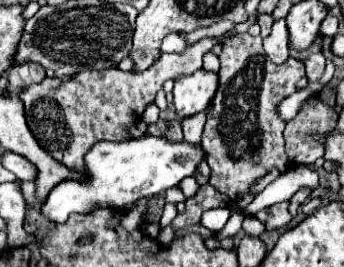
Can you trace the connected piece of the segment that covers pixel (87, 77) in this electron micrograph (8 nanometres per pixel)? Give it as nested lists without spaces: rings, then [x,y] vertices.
[[[233,30],[217,38],[201,38],[181,54],[163,54],[145,72],[121,72],[111,68],[103,72],[79,72],[73,78],[45,78],[43,82],[25,88],[19,94],[25,104],[27,124],[37,142],[55,160],[77,172],[85,170],[83,156],[93,144],[101,140],[119,142],[127,138],[127,128],[141,118],[149,104],[153,104],[155,94],[163,88],[165,80],[177,80],[201,70],[203,54],[207,54],[215,44],[223,44],[231,36],[235,36]]]

